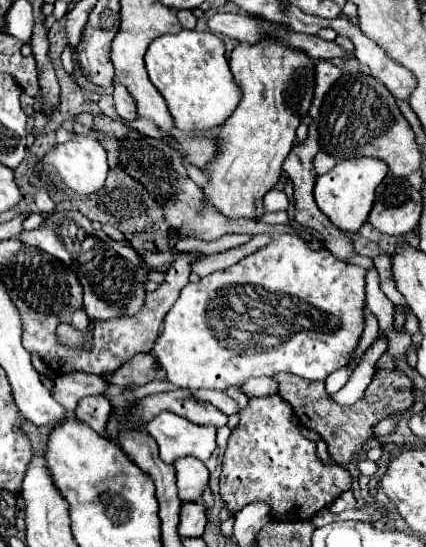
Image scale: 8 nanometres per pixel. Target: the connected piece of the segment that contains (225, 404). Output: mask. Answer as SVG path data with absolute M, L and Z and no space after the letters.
M199 389L199 391L191 391L191 393L193 393L193 397L199 399L199 401L207 401L207 403L215 405L215 407L217 407L219 411L223 411L225 415L237 413L237 403L235 403L231 397L227 397L225 393L221 393L221 391Z

